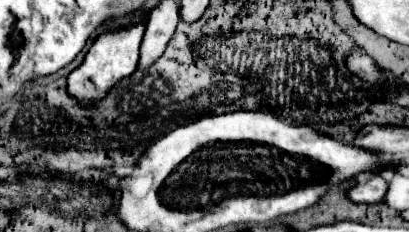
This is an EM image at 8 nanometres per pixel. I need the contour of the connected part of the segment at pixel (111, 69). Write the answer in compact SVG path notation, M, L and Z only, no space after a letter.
M142 17L142 21L138 25L132 27L122 27L122 29L114 29L114 31L106 31L102 35L98 35L92 43L92 47L88 49L84 61L80 63L80 67L76 67L70 75L68 75L68 91L82 101L84 105L90 105L98 99L102 99L102 95L106 93L106 89L110 89L116 79L122 79L126 75L130 75L136 67L138 67L138 59L140 59L140 43L144 37L144 29L146 29L146 17Z

